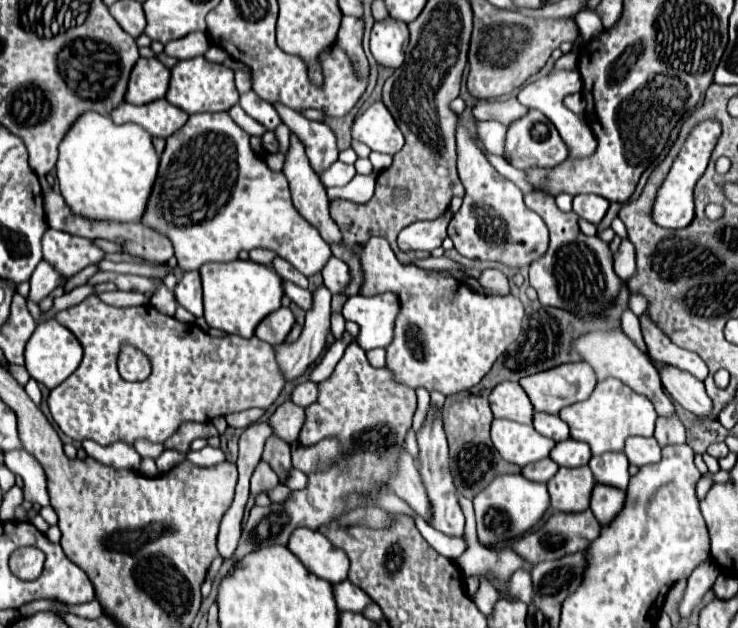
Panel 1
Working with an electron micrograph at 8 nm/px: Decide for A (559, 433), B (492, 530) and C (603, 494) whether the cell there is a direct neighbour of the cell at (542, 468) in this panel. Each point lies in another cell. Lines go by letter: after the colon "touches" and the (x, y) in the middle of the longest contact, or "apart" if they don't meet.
A: apart
B: touches (532, 480)
C: apart

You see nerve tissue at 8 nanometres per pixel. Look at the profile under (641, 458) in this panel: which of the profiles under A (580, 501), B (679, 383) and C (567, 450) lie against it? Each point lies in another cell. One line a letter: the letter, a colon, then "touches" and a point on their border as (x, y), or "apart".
A: apart
B: apart
C: apart

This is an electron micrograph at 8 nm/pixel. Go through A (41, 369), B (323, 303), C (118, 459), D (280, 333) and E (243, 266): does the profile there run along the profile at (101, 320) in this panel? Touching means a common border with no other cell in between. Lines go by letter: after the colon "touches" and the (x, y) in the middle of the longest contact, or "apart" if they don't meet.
A: touches (80, 345)
B: touches (278, 364)
C: touches (106, 445)
D: touches (263, 340)
E: touches (240, 335)

